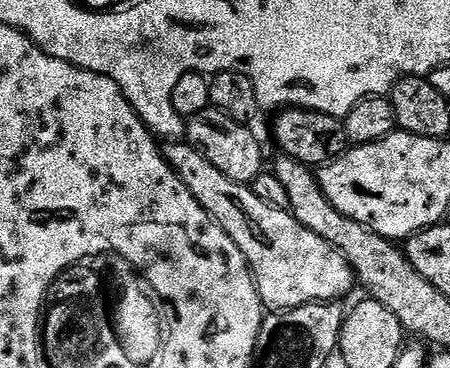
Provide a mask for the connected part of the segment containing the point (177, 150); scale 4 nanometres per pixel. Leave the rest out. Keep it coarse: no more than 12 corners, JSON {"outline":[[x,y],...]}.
{"outline":[[186,139],[167,165],[233,238],[267,310],[335,302],[355,271]]}

